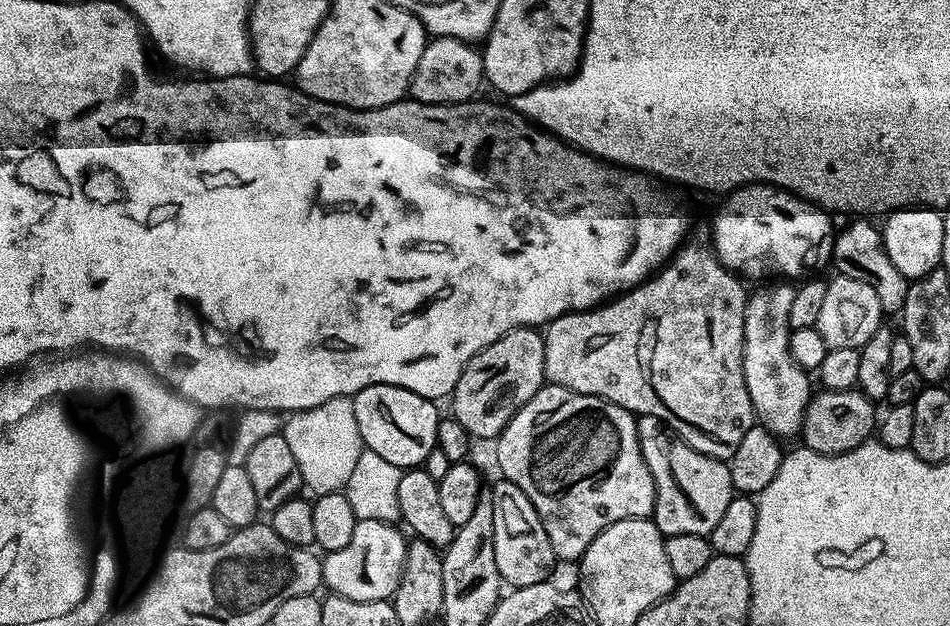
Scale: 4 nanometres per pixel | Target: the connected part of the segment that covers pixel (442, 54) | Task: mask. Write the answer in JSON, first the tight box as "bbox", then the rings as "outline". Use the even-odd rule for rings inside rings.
{"bbox":[411,36,486,104],"outline":[[[449,36],[429,39],[418,62],[416,76],[412,79],[411,99],[421,100],[424,104],[464,104],[474,99],[480,87],[485,87],[486,77],[484,57],[472,48],[475,47]]]}

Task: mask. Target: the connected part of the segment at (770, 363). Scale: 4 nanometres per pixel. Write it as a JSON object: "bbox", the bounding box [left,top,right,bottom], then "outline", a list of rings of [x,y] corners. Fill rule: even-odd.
{"bbox":[744,282,814,438],"outline":[[[772,282],[769,288],[760,288],[748,297],[744,315],[744,377],[746,390],[752,399],[752,411],[777,438],[796,436],[804,424],[804,412],[814,395],[808,381],[809,373],[794,362],[788,349],[790,325],[788,315],[794,306],[796,288],[788,282]]]}

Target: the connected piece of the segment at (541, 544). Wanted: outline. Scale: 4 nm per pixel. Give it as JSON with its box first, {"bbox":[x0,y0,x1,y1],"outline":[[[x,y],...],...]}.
{"bbox":[490,479,557,588],"outline":[[[497,479],[490,499],[494,510],[494,562],[498,562],[498,574],[505,585],[525,588],[545,583],[552,572],[552,564],[557,563],[550,538],[542,526],[539,514],[534,510],[530,498],[518,490],[509,480]]]}

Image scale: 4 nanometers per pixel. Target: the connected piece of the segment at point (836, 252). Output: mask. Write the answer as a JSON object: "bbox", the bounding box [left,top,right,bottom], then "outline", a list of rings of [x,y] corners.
{"bbox":[831,218,908,314],"outline":[[[856,218],[853,224],[841,227],[836,233],[836,241],[832,247],[831,263],[836,264],[835,271],[841,276],[858,278],[858,282],[866,282],[866,286],[874,289],[874,294],[878,294],[878,302],[882,306],[885,314],[900,314],[903,304],[906,302],[908,279],[890,262],[890,254],[886,254],[884,245],[884,233],[879,227],[871,224],[871,219]]]}

